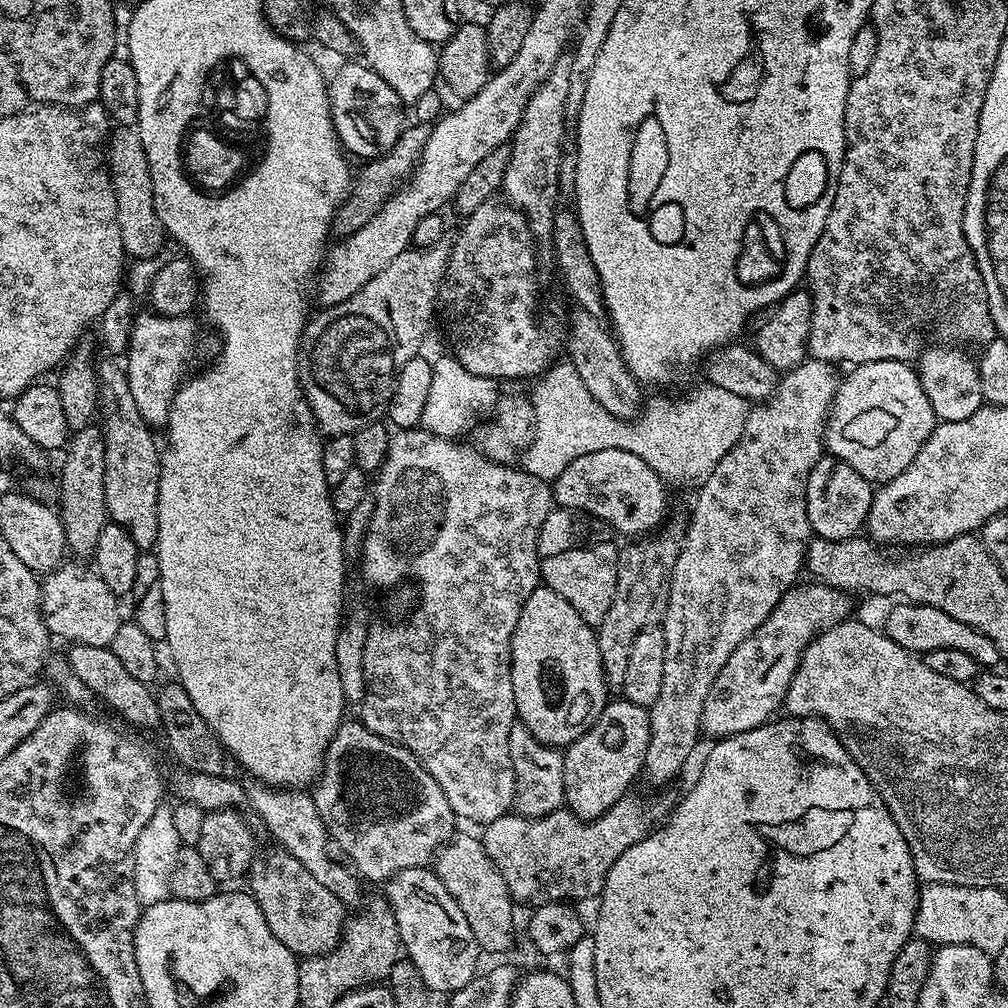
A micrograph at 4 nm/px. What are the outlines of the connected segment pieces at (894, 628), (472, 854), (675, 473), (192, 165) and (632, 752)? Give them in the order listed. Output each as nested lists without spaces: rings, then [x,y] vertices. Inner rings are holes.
[[[907,602],[893,604],[896,605],[889,610],[888,617],[885,618],[884,624],[882,623],[882,631],[907,652],[923,654],[930,650],[962,650],[962,654],[970,654],[976,665],[984,670],[995,669],[999,665],[996,663],[1001,663],[1002,657],[998,646],[994,646],[994,642],[990,642],[986,634],[950,618],[950,614],[942,614],[942,610],[925,604]]]
[[[453,835],[434,857],[436,877],[450,890],[450,898],[458,902],[477,945],[488,952],[504,952],[512,944],[512,908],[514,901],[506,882],[484,850],[483,843],[472,836]]]
[[[567,362],[553,363],[551,367],[549,367],[547,371],[545,371],[543,375],[535,381],[535,383],[537,383],[536,389],[533,390],[532,396],[530,395],[530,408],[534,413],[534,420],[536,416],[537,422],[540,423],[540,433],[537,434],[536,441],[534,441],[535,436],[531,441],[531,444],[533,443],[532,449],[530,449],[530,444],[530,447],[527,449],[527,452],[529,451],[528,457],[522,461],[522,467],[525,472],[534,474],[538,478],[542,478],[543,480],[547,480],[549,482],[555,481],[556,477],[560,476],[562,470],[564,470],[568,463],[570,463],[576,456],[590,454],[594,450],[630,450],[634,454],[638,454],[638,458],[642,458],[646,462],[646,466],[653,468],[653,470],[660,475],[660,478],[664,481],[665,485],[672,486],[672,484],[692,483],[695,485],[697,482],[703,481],[706,477],[708,477],[708,475],[714,470],[714,466],[718,466],[718,462],[722,459],[722,457],[739,442],[740,435],[744,429],[744,423],[746,422],[746,418],[748,417],[750,411],[749,401],[738,398],[738,394],[730,394],[730,390],[722,390],[718,386],[704,382],[701,383],[701,388],[694,389],[693,392],[685,398],[685,400],[656,400],[652,404],[652,412],[645,411],[633,420],[620,420],[614,414],[610,414],[610,410],[606,410],[602,406],[598,406],[598,402],[594,402],[594,398],[590,394],[590,390],[586,390],[586,386],[582,386],[582,380],[578,378],[578,374],[572,369],[572,365]]]
[[[228,52],[228,56],[220,56],[220,60],[212,60],[212,64],[204,68],[200,88],[188,88],[188,120],[184,120],[184,128],[180,128],[180,140],[172,144],[172,148],[176,148],[176,172],[180,172],[180,180],[188,184],[188,192],[196,192],[196,196],[204,196],[204,200],[224,200],[224,196],[240,192],[240,188],[264,168],[268,148],[272,148],[272,96],[268,96],[268,92],[272,92],[272,88],[264,88],[264,80],[256,76],[256,68],[252,68],[244,56],[236,56],[236,52]],[[246,80],[260,84],[266,102],[260,116],[240,120],[236,100]]]
[[[623,698],[613,699],[599,709],[598,715],[585,727],[584,733],[563,749],[564,765],[562,782],[564,783],[564,804],[580,820],[593,820],[608,812],[620,800],[629,795],[628,787],[635,776],[639,777],[644,764],[646,746],[650,740],[650,718],[648,708]]]

